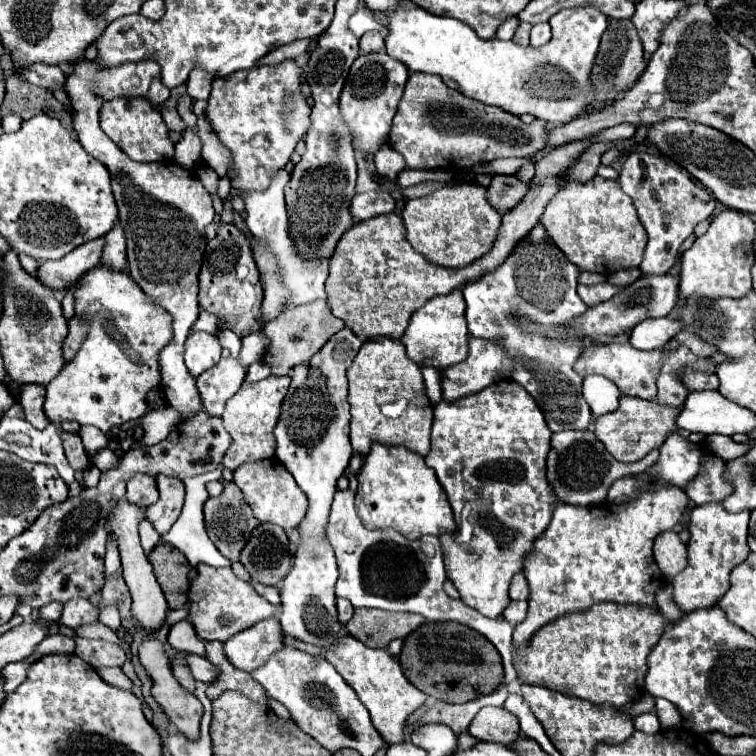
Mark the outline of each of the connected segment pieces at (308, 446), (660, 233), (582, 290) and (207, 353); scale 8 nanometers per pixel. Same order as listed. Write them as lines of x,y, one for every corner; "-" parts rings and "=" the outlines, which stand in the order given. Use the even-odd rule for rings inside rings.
339,330
307,364
293,368
289,392
281,406
275,434
275,458
293,474
297,486
307,496
307,514
301,520
301,546
293,556
293,568
283,578
281,592
281,628
303,642
329,648
339,636
341,624
335,610
335,582
339,578
333,548
325,528
329,522
331,502
337,492
337,480
349,466
353,456
349,442
349,402
347,402
347,368
357,356
363,342
349,330
=
631,152
623,164
619,182
623,186
623,192
631,196
639,220
643,228
647,230
649,242
645,248
645,256
641,262
641,272
647,274
667,274
667,270
677,260
677,250
683,244
683,240
693,234
693,228
709,218
715,210
715,198
713,194
697,184
683,168
669,164
667,160
645,154
645,152
=
601,282
601,284
593,284
593,286
583,286
583,284
577,286
577,294
581,296
581,300
587,306
595,306
599,302
605,302
611,296
615,296
617,292
619,292
619,286
613,286
609,282
=
191,332
185,340
185,366
191,376
201,376
205,370
213,368
221,358
221,344
211,332

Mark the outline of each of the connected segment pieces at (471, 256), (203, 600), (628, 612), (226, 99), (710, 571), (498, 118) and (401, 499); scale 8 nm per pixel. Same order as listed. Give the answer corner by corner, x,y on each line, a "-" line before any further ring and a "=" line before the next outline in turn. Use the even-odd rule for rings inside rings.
471,182
457,186
447,184
431,196
409,200
401,216
411,246
429,262
443,268
463,268
487,254
501,226
501,214
487,202
487,190
=
199,566
195,570
195,578
189,588
189,620
195,626
195,632
199,638
211,642
219,640
225,642
233,634
255,626
257,622
265,618
273,618
277,608
269,604
265,598
261,598
251,584
239,580
231,568
211,568
211,566
=
599,602
585,612
571,612
545,624
529,638
527,646
521,646
521,648
513,646
513,666
515,666
517,678
523,684
545,686
565,696
577,696
581,700
589,700
595,706
611,704
613,708
621,710
627,704
639,700
641,694
645,692
647,654
659,642
667,626
669,626
669,620
659,608
=
285,60
275,66
255,66
253,70
237,70
237,74
229,74
229,78
213,80
213,90
205,114
213,122
213,130
217,130
221,142
225,142
233,154
231,186
235,190
265,190
265,186
269,186
269,178
289,162
299,138
309,130
309,106
299,94
299,82
301,70
293,66
293,60
=
719,502
695,506
691,512
689,532
691,540
687,544
689,564
687,568
673,578
673,602
683,614
689,614
697,608
711,608
719,598
729,590
729,574
749,556
747,546
747,524
749,512
727,512
=
413,72
393,118
389,144
405,158
405,168
409,170
459,170
495,158
527,158
537,154
545,146
545,126
541,120
533,120
527,126
497,106
469,100
461,92
445,86
439,76
-
439,92
455,94
449,94
447,100
437,100
=
373,444
357,480
359,488
355,508
367,528
393,528
409,540
417,540
425,534
439,538
457,532
447,494
437,482
433,470
425,464
423,456
417,456
417,452
411,452
405,446

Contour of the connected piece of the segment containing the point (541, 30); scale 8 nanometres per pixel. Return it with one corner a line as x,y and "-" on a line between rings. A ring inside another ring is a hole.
545,22
545,24
535,24
533,28
531,28
531,46
543,46
543,44
547,44
551,40
551,28
549,28
549,24

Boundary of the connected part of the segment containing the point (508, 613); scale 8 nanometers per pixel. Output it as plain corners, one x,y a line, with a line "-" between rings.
525,600
511,602
511,604
505,608
503,616
505,616
505,620
511,622
511,624
519,624
519,622
523,622
525,616
527,616
527,602
525,602

